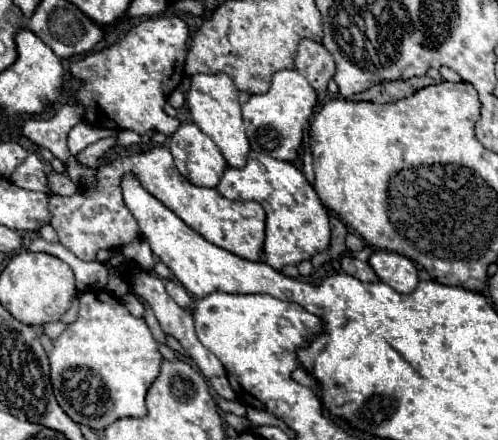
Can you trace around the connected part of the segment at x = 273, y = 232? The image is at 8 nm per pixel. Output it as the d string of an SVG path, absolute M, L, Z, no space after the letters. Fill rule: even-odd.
M250 152L244 168L226 168L216 190L230 200L254 200L266 210L266 240L260 260L276 270L286 264L300 264L330 246L328 210L322 206L316 190L306 176L286 160L270 158L268 154Z

